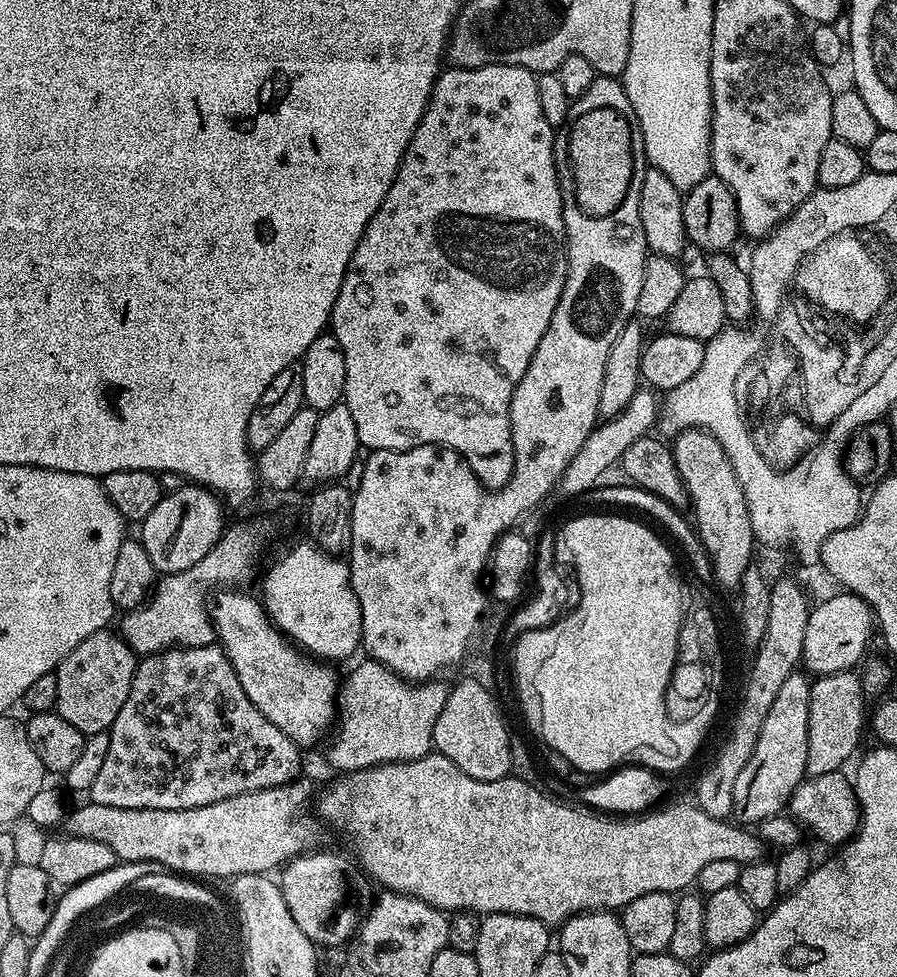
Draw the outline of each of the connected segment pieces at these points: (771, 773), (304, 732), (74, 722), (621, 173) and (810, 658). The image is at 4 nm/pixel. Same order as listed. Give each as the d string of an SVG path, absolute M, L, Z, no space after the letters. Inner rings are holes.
M800 670L793 671L778 689L778 698L774 698L766 722L762 722L754 754L750 754L750 762L742 766L742 774L734 778L732 816L741 825L756 826L761 820L781 815L785 811L784 803L787 800L789 803L795 797L796 789L801 787L803 780L800 779L806 776L811 689L809 677Z
M226 588L217 591L210 604L210 613L217 641L224 653L230 658L238 682L245 690L254 706L299 747L314 743L327 733L336 716L335 700L338 696L340 680L331 665L311 660L302 653L275 624L267 617L263 603L242 590Z
M101 630L90 634L59 664L55 671L58 678L58 698L55 712L70 726L78 726L85 737L99 732L108 732L118 710L126 706L132 679L136 673L138 656L120 634L112 630Z
M592 106L590 112L571 121L567 129L568 145L556 149L556 171L564 204L574 204L580 214L596 216L594 212L608 212L612 206L620 206L624 198L642 194L646 167L644 139L639 127L630 130L630 126L626 126L630 122L636 122L636 118L612 106ZM604 162L612 162L612 168Z
M840 590L837 596L824 600L813 607L806 622L806 642L802 664L809 673L825 676L831 672L855 669L860 659L865 659L868 639L874 632L874 613L867 602L854 592ZM808 668L809 669L808 669ZM812 671L812 672L811 672Z

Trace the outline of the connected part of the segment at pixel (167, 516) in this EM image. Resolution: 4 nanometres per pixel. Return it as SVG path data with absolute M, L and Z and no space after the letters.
M176 486L172 492L161 495L158 506L154 506L139 525L138 539L160 574L194 566L218 542L226 527L220 513L221 501L209 489L203 486L184 487L188 488Z

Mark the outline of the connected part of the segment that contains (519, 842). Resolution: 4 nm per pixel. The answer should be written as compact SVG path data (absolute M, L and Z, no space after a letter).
M435 750L428 752L417 760L399 760L396 764L379 764L373 768L363 768L357 772L347 773L345 782L341 788L334 788L326 793L320 800L321 819L327 824L333 824L340 832L349 832L352 835L352 844L356 847L356 856L364 863L363 871L369 877L373 876L378 883L389 892L401 892L407 896L418 898L430 906L453 914L459 908L465 908L468 912L480 912L479 914L491 914L494 912L509 912L519 916L533 916L549 926L559 926L569 920L578 912L589 910L622 910L634 898L651 892L670 892L673 894L683 893L695 885L698 878L698 870L710 862L721 858L738 862L741 866L752 863L753 860L761 859L765 855L766 844L760 839L755 831L744 826L737 826L724 818L717 818L710 812L703 812L695 803L676 804L673 808L664 808L661 812L649 811L647 814L636 814L631 818L613 818L608 814L597 814L592 810L579 812L568 804L559 804L551 800L544 792L539 792L532 784L524 780L515 780L515 775L509 774L501 780L475 780L470 778L450 758L446 758L441 752Z

